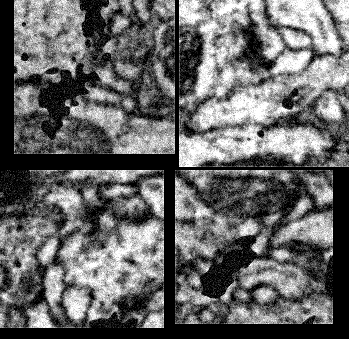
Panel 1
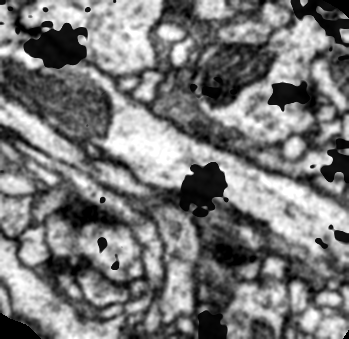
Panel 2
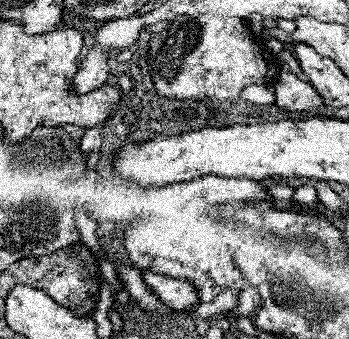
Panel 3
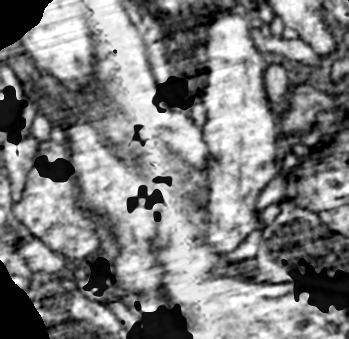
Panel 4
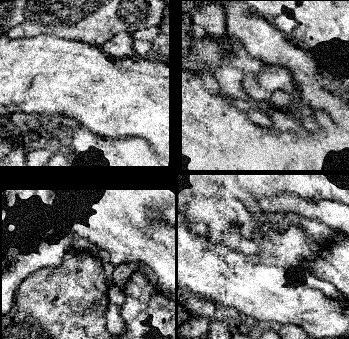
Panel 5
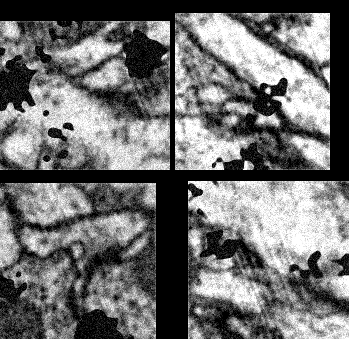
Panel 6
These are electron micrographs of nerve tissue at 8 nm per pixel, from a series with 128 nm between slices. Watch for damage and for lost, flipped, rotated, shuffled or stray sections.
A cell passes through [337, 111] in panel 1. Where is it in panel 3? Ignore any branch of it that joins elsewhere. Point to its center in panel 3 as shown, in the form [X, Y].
[293, 95]

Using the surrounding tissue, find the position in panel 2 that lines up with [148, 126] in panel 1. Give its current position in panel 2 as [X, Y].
[152, 126]

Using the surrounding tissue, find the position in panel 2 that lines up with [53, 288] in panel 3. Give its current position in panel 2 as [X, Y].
[5, 208]

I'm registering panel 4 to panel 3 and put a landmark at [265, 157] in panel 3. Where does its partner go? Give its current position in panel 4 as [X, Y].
[113, 104]

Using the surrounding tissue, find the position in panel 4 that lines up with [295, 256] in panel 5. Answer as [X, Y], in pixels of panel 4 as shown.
[175, 27]

